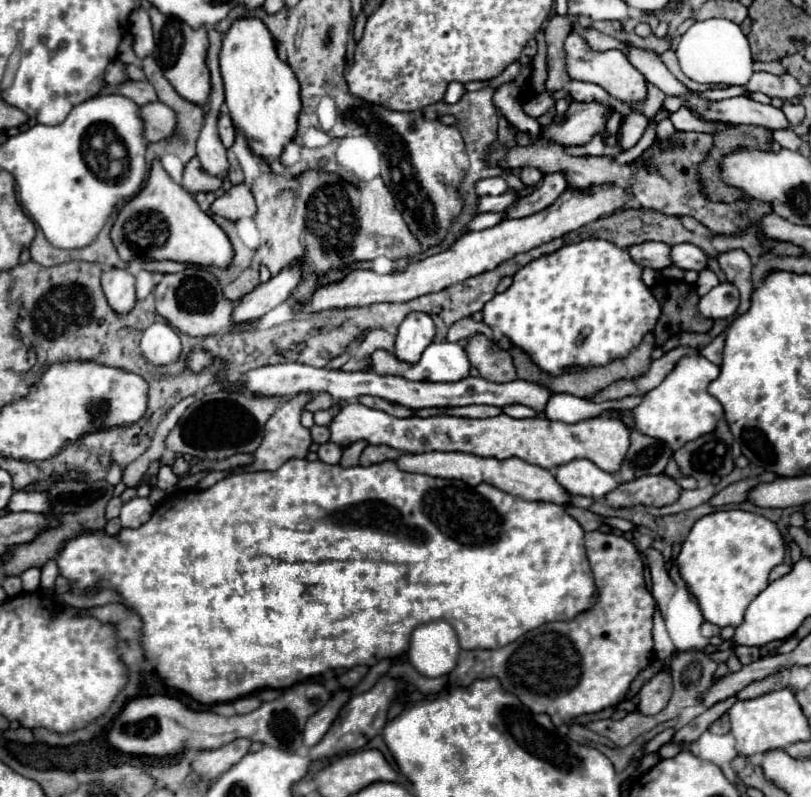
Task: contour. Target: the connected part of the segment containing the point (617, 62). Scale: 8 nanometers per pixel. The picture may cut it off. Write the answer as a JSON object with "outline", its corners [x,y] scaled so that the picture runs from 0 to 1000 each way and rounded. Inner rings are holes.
{"outline":[[[709,39],[697,49],[697,64],[699,64],[699,89],[702,89],[704,99],[741,107],[751,119],[756,119],[758,124],[763,124],[768,129],[790,129],[798,124],[795,94],[788,92],[766,64],[761,64],[761,61],[744,64],[744,66],[729,64],[724,59],[724,54]]]}

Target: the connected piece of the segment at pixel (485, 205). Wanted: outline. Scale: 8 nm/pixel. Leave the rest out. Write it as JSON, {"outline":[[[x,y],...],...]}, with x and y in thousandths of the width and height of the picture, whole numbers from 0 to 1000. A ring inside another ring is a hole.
{"outline":[[[625,240],[620,245],[615,245],[615,247],[593,247],[591,255],[588,255],[588,262],[591,262],[591,267],[598,267],[598,265],[623,265],[637,250],[640,250],[640,242],[635,242],[635,240]]]}

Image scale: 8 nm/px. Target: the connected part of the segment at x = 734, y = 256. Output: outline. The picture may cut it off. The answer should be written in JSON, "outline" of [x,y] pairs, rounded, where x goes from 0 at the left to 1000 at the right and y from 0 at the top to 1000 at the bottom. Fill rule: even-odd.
{"outline":[[[901,315],[901,317],[889,317],[884,322],[889,338],[894,340],[896,345],[896,353],[904,355],[911,368],[914,368],[914,383],[909,388],[909,395],[911,398],[914,393],[921,393],[924,390],[924,383],[926,383],[926,370],[928,370],[928,353],[926,353],[926,340],[928,340],[928,330],[924,325],[921,317],[916,315]]]}

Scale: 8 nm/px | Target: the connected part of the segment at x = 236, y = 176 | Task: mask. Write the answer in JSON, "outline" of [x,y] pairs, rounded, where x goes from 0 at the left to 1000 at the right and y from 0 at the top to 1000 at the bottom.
{"outline":[[[287,187],[280,189],[280,199],[285,205],[285,210],[282,210],[282,227],[285,227],[285,232],[297,232],[300,230],[300,215],[295,210],[295,202],[292,202],[290,192],[287,192]]]}

